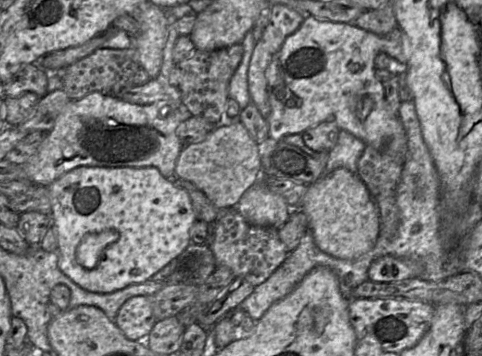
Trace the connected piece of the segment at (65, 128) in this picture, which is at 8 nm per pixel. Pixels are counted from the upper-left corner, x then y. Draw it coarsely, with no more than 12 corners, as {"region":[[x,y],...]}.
{"region":[[92,92],[71,100],[23,166],[48,187],[79,166],[177,180],[192,116]]}

